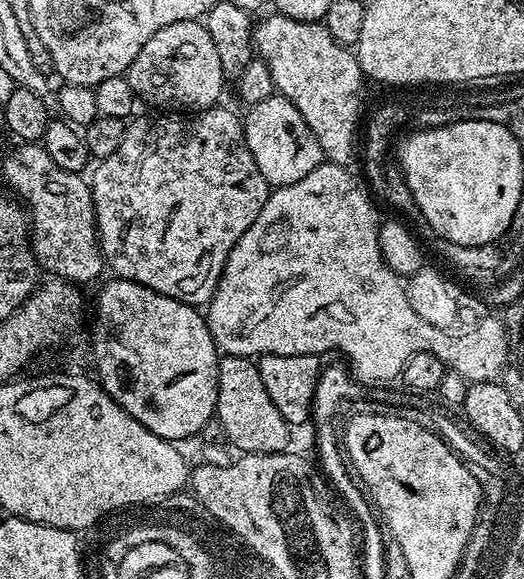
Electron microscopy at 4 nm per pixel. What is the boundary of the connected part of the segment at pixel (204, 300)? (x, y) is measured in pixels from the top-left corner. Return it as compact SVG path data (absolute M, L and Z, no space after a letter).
M224 106L210 107L207 111L192 113L187 117L181 117L176 113L152 113L156 115L148 115L145 119L129 118L124 129L122 145L118 145L118 150L110 153L110 157L99 160L95 164L96 172L90 175L90 186L96 214L96 237L100 252L104 255L107 270L109 272L112 270L111 274L115 278L129 279L138 285L146 285L166 297L174 297L183 303L207 305L212 300L218 281L224 272L226 261L230 257L230 249L234 249L234 245L238 245L238 237L242 237L242 233L246 233L250 225L254 225L254 217L262 213L262 205L266 205L270 194L268 183L262 177L246 145L241 116L239 114L236 116L230 108Z

